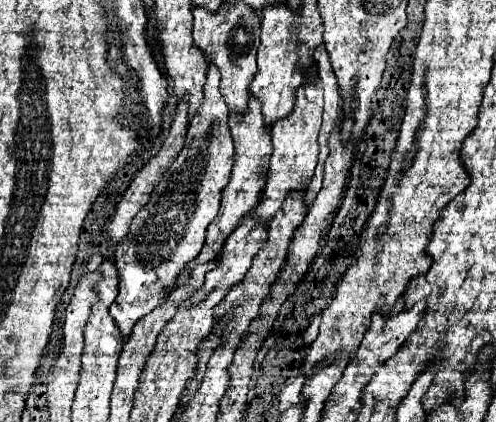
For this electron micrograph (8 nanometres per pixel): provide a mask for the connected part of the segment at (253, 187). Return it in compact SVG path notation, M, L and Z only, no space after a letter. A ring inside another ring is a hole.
M253 95L249 97L249 105L245 109L245 113L237 113L235 109L229 113L229 129L231 129L231 135L233 135L233 141L235 141L235 165L233 165L233 173L231 173L231 181L229 185L225 187L223 191L223 199L221 199L221 209L219 209L219 215L215 217L215 221L209 225L207 229L207 241L201 249L201 253L187 263L187 267L183 269L183 273L177 277L177 283L175 287L181 287L191 269L199 263L205 263L205 261L211 261L223 247L225 239L233 233L233 229L237 227L239 219L249 211L253 209L253 205L257 205L259 201L259 193L261 189L265 187L265 177L267 177L267 171L269 171L269 157L273 153L273 147L271 147L271 141L269 141L269 125L265 125L263 121L263 113L261 113L261 101L257 101Z

